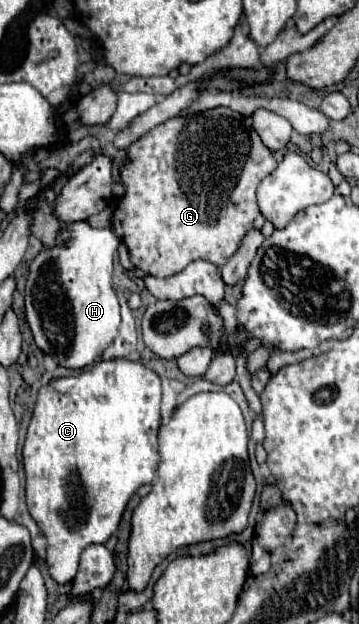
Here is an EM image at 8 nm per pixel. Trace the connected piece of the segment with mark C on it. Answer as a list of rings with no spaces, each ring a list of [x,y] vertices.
[[[127,358],[101,360],[79,374],[53,378],[47,386],[41,386],[23,446],[23,468],[27,476],[27,506],[47,538],[47,568],[55,582],[67,584],[75,578],[83,548],[89,544],[105,544],[117,530],[129,498],[141,484],[155,480],[159,464],[159,406],[159,376],[141,362]]]

